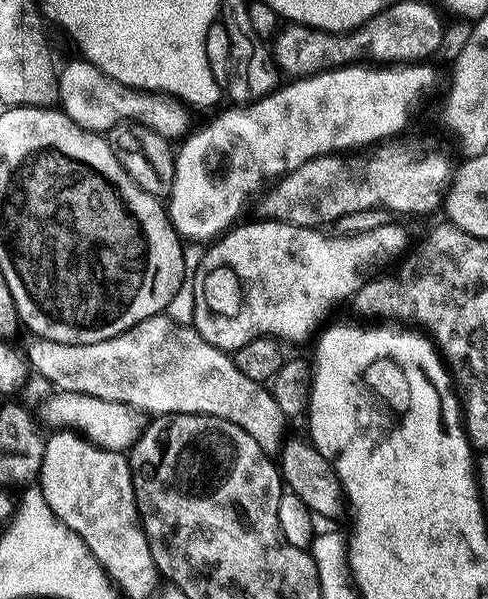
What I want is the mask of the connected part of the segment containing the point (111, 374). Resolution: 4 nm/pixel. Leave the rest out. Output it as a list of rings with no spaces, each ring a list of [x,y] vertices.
[[[159,314],[148,318],[144,322],[140,322],[136,326],[132,326],[128,330],[124,330],[120,334],[116,334],[116,338],[108,338],[104,342],[92,342],[91,344],[61,344],[60,342],[52,342],[51,340],[31,339],[31,344],[24,351],[25,359],[28,361],[29,367],[34,368],[59,392],[79,392],[80,394],[88,394],[92,398],[104,398],[112,402],[120,402],[127,404],[133,408],[138,408],[147,414],[188,414],[195,413],[200,416],[219,416],[228,422],[232,422],[236,426],[240,426],[240,430],[244,430],[248,434],[252,434],[252,438],[256,438],[256,443],[260,446],[260,450],[264,450],[266,455],[274,458],[279,455],[280,449],[284,444],[284,437],[287,435],[286,423],[288,417],[282,412],[280,406],[277,405],[271,389],[265,383],[253,380],[252,378],[244,378],[244,374],[240,374],[240,370],[236,370],[233,355],[227,354],[222,349],[212,346],[208,342],[204,342],[204,338],[193,326],[177,324],[169,319],[165,314]]]

